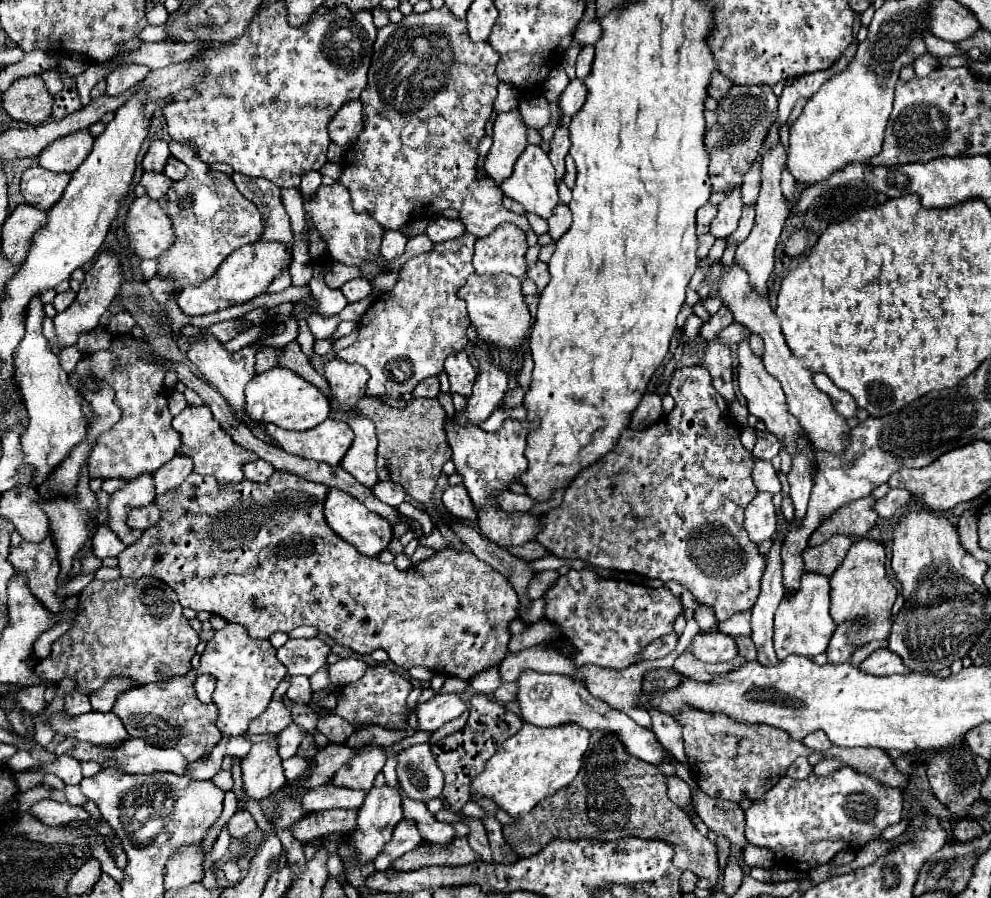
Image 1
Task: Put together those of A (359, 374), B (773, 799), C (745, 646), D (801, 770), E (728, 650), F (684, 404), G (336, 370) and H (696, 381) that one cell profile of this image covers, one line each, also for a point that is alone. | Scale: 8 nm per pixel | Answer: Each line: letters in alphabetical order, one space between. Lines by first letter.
A G
B
C
D
E
F H

